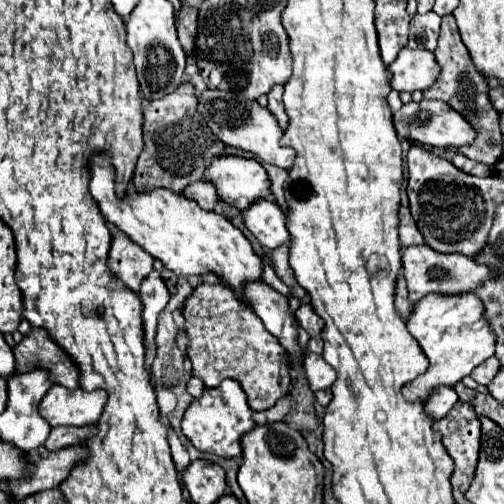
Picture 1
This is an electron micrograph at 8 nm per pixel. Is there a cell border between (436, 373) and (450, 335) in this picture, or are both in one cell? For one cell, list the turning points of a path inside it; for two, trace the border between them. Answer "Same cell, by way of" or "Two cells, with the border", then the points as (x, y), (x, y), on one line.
Same cell, by way of (453, 359)

